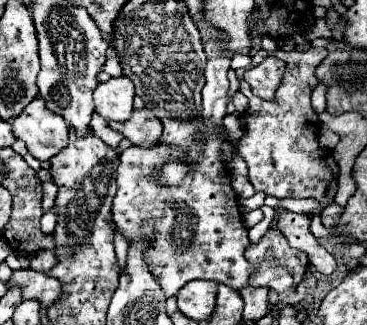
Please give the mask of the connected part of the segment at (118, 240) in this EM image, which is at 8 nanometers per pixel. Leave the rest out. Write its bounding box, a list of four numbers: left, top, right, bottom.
[109,220,128,273]

